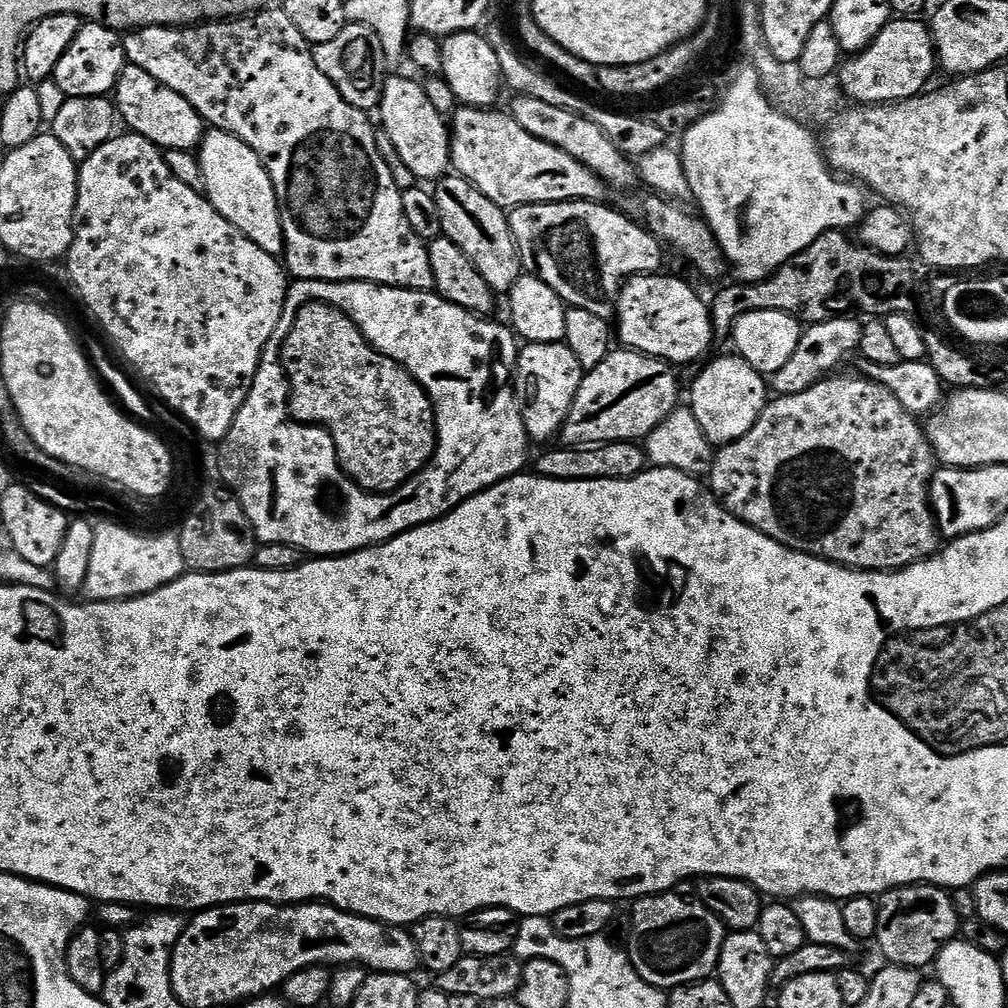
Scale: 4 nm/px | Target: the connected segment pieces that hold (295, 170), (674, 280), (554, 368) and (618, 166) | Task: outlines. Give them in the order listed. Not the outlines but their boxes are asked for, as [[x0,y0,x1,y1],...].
[[123,6,434,292],[618,274,714,366],[514,342,585,441],[510,95,634,185]]

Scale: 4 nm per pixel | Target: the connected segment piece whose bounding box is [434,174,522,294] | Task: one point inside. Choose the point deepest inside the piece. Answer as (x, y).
(479, 228)

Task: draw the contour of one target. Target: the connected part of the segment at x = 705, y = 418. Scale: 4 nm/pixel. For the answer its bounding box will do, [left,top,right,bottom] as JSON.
[690,354,770,446]

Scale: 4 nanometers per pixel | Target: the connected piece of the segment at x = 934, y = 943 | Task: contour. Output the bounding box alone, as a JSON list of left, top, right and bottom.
[874,884,960,970]

